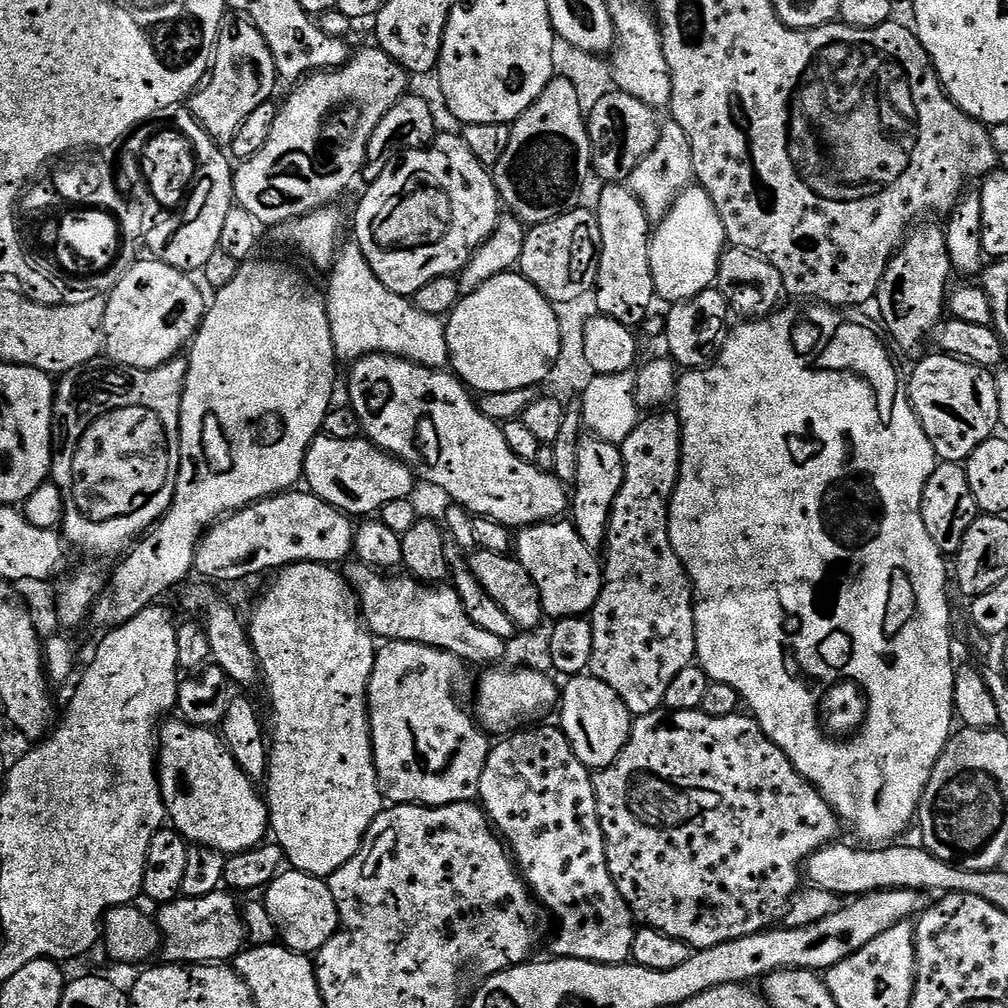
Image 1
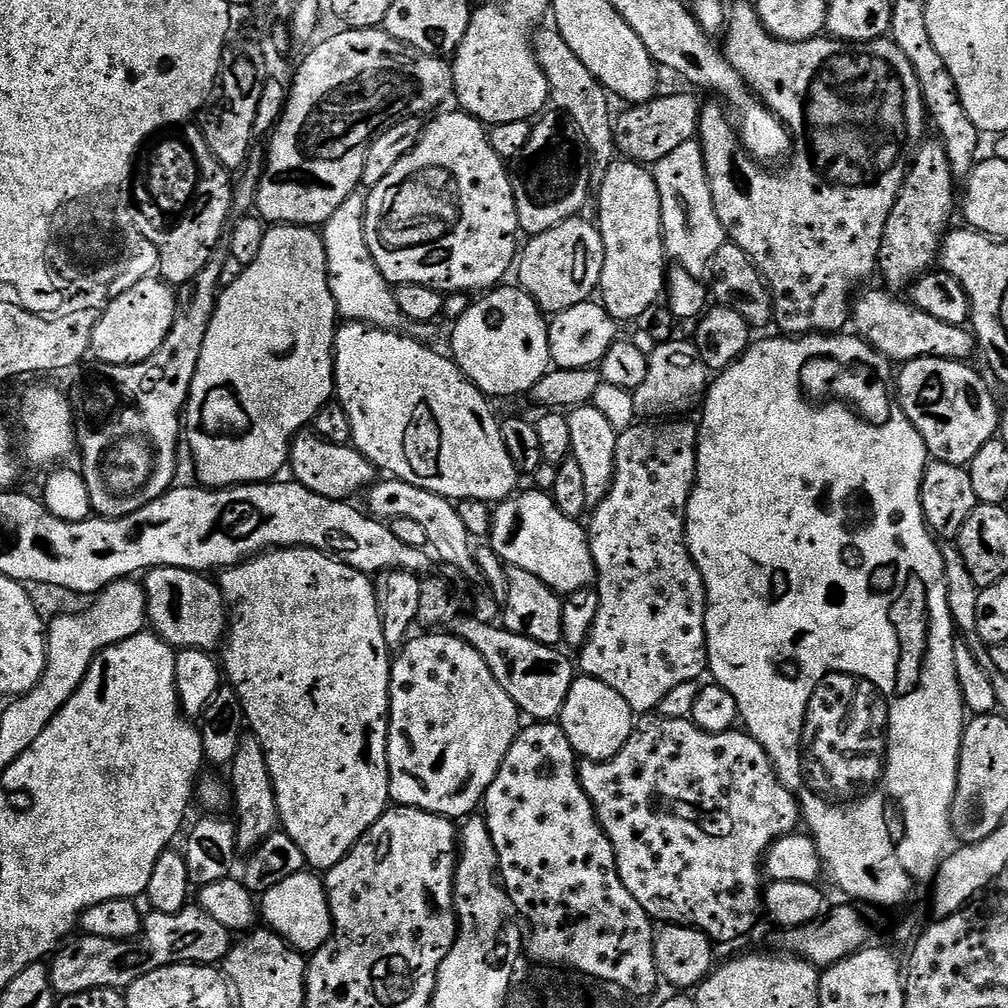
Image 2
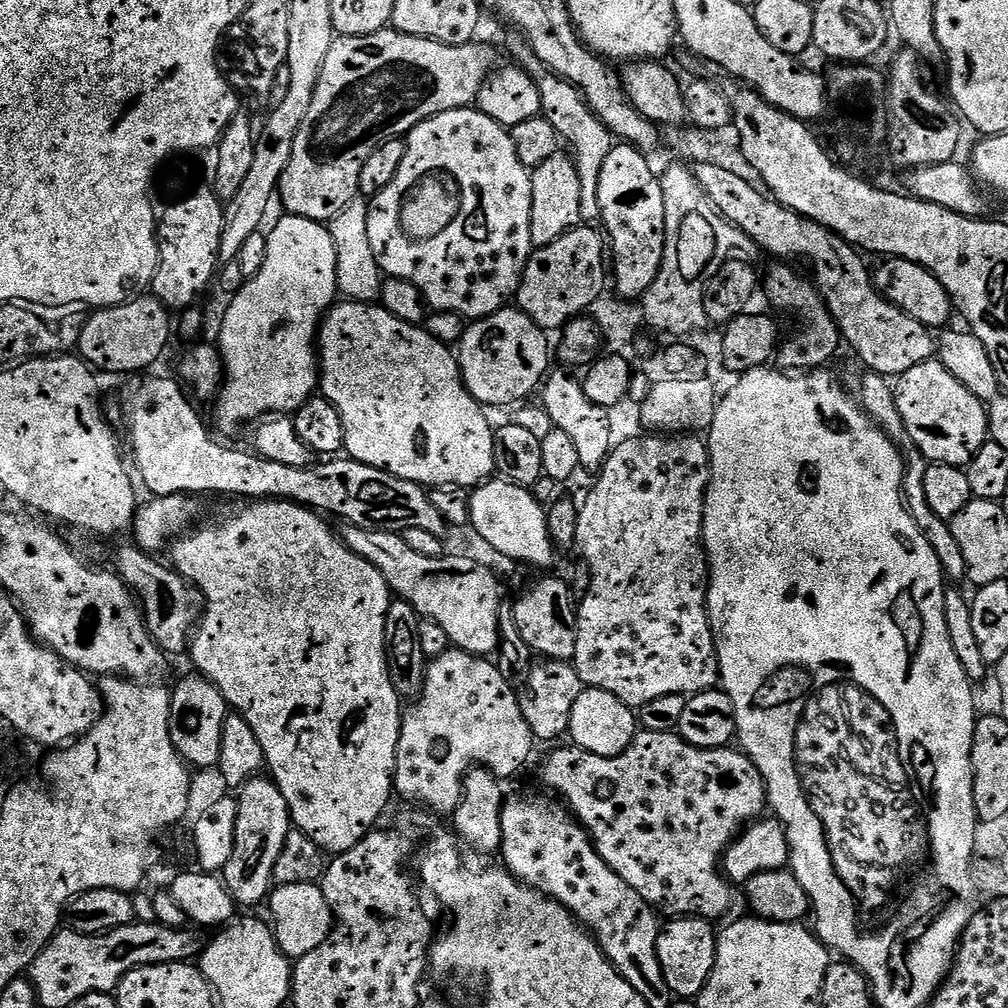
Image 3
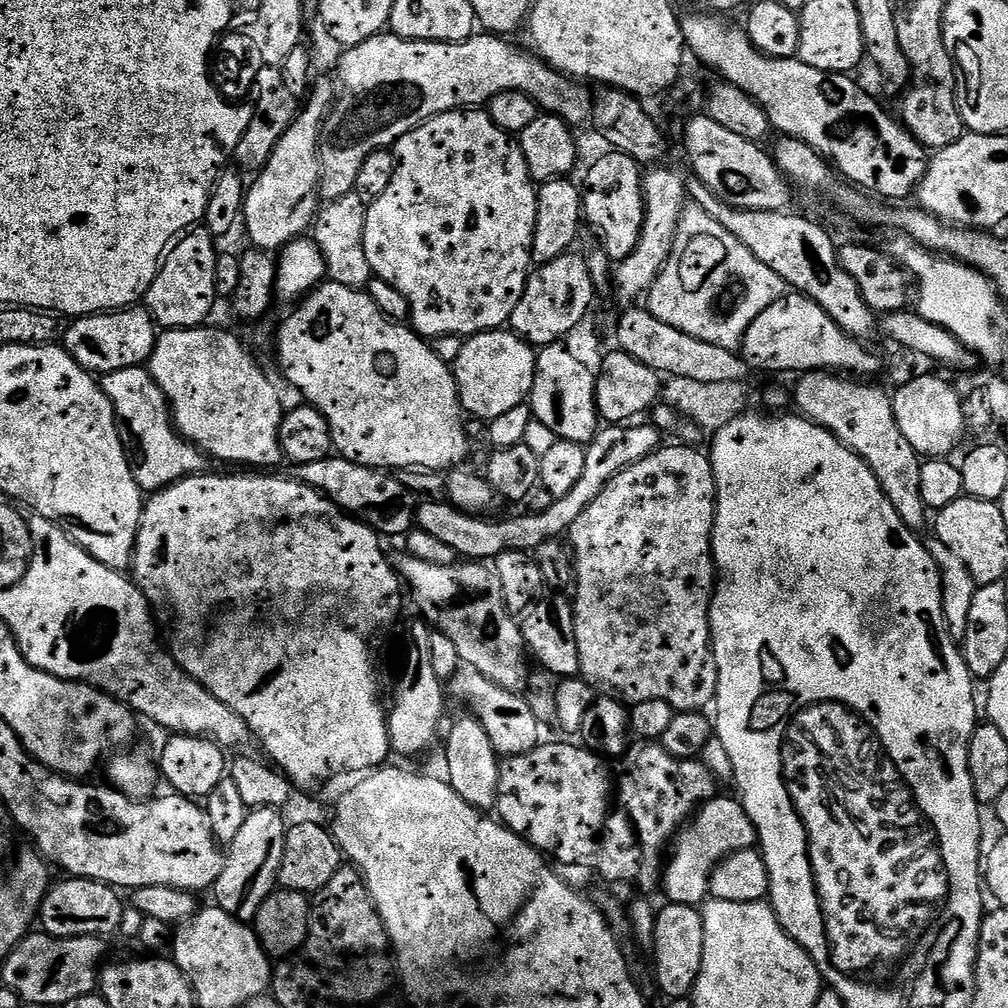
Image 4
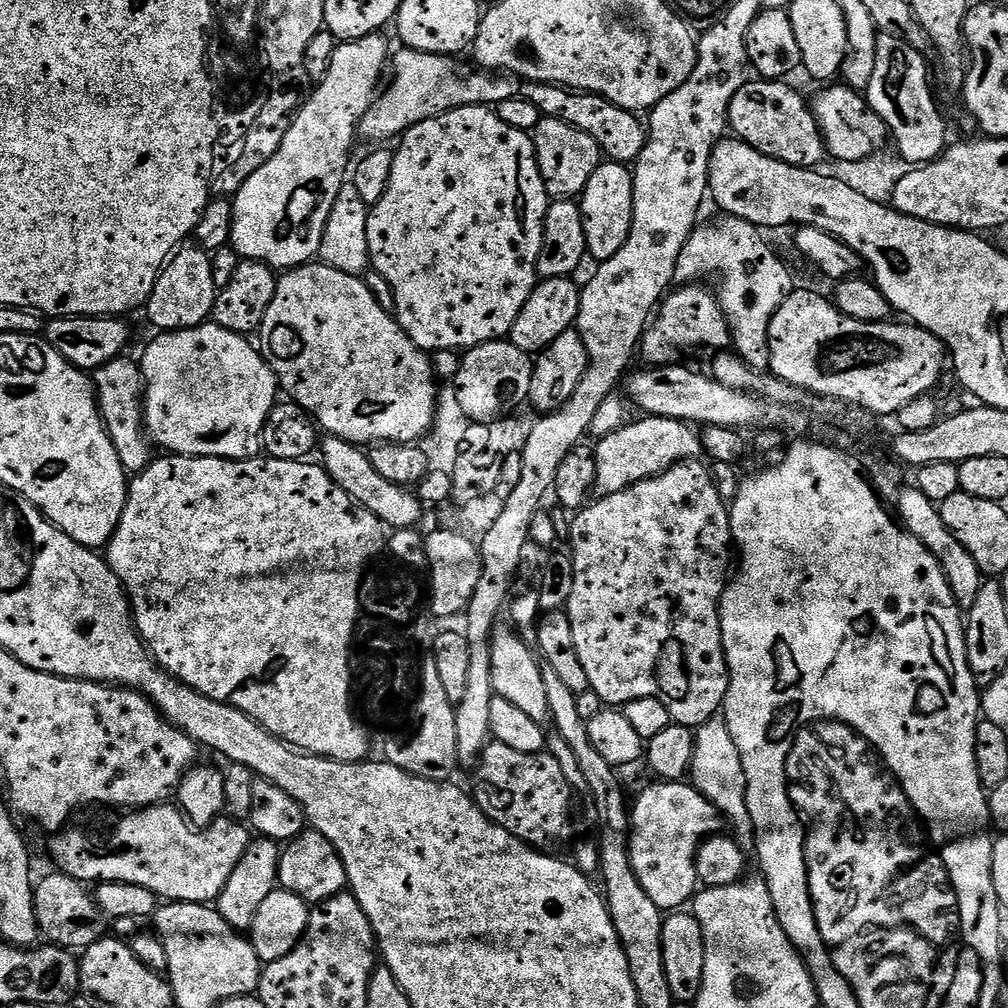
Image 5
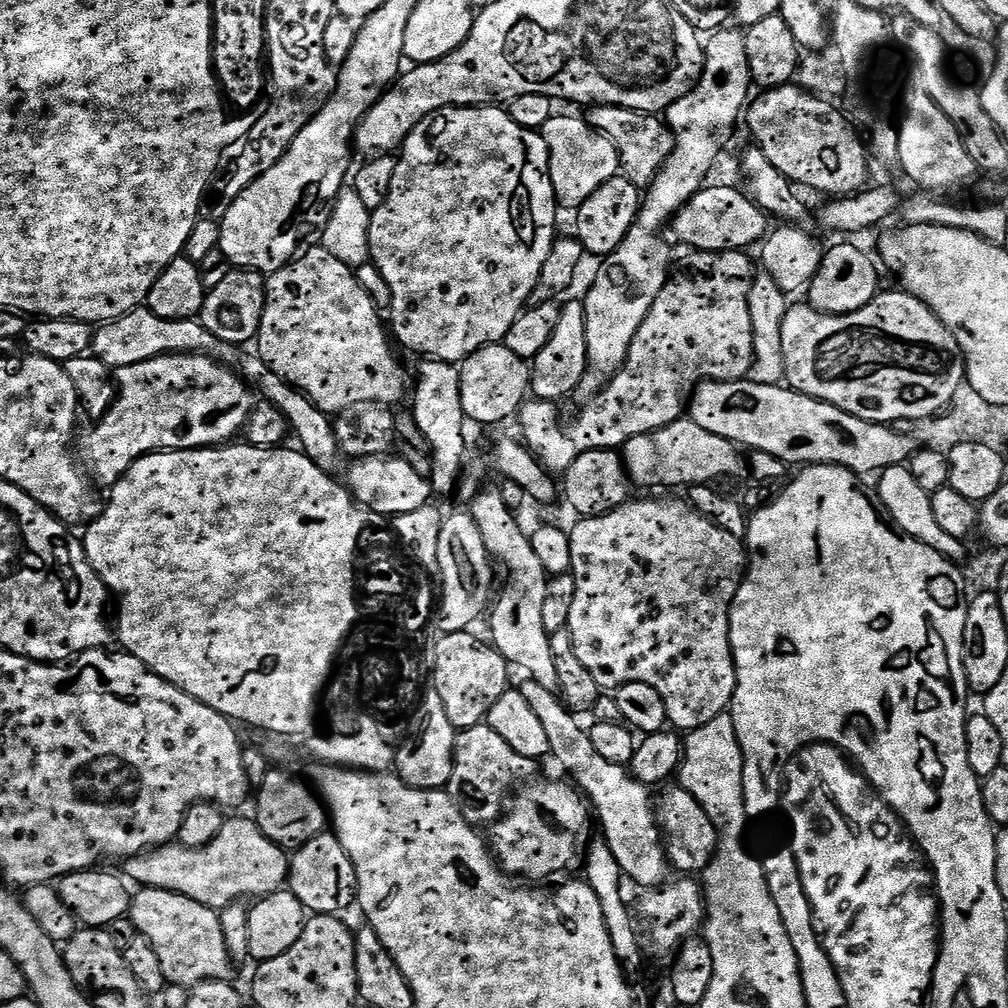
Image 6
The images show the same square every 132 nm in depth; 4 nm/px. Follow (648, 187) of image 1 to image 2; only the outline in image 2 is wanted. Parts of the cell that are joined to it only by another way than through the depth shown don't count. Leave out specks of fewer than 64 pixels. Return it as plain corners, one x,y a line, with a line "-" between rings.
699,139
682,142
678,150
670,150
666,158
655,164
654,175
658,186
667,259
692,276
703,277
703,272
705,275
709,271
719,248
726,243
726,237
722,222
718,222
718,214
714,214
714,198
710,194
710,182

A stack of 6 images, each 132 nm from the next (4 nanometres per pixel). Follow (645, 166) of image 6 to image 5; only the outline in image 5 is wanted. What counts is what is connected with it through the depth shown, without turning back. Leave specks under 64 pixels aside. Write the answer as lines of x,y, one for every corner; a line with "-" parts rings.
401,47
399,51
397,56
395,53
391,57
390,79
386,87
377,95
372,109
360,120
358,132
363,139
365,136
368,140
380,140
376,142
395,141
409,128
413,128
418,122
429,120
431,116
441,116
452,108
465,108
471,104
495,106
523,92
530,102
534,102
534,106
538,106
541,117
561,120
590,134
609,161
631,165
642,154
648,141
645,121
637,113
627,112
622,106
595,96
593,92
577,92
558,84
531,82
520,88
522,84
517,77
493,74
471,63
459,64
455,55
439,56
433,52
416,52
405,47

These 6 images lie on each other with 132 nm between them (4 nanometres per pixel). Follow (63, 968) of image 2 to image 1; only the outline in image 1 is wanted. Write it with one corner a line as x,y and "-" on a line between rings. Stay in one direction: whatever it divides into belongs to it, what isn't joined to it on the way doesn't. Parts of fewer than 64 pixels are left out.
228,890
205,896
171,900
160,909
158,923
165,964
220,964
231,961
245,947
244,917
237,897

